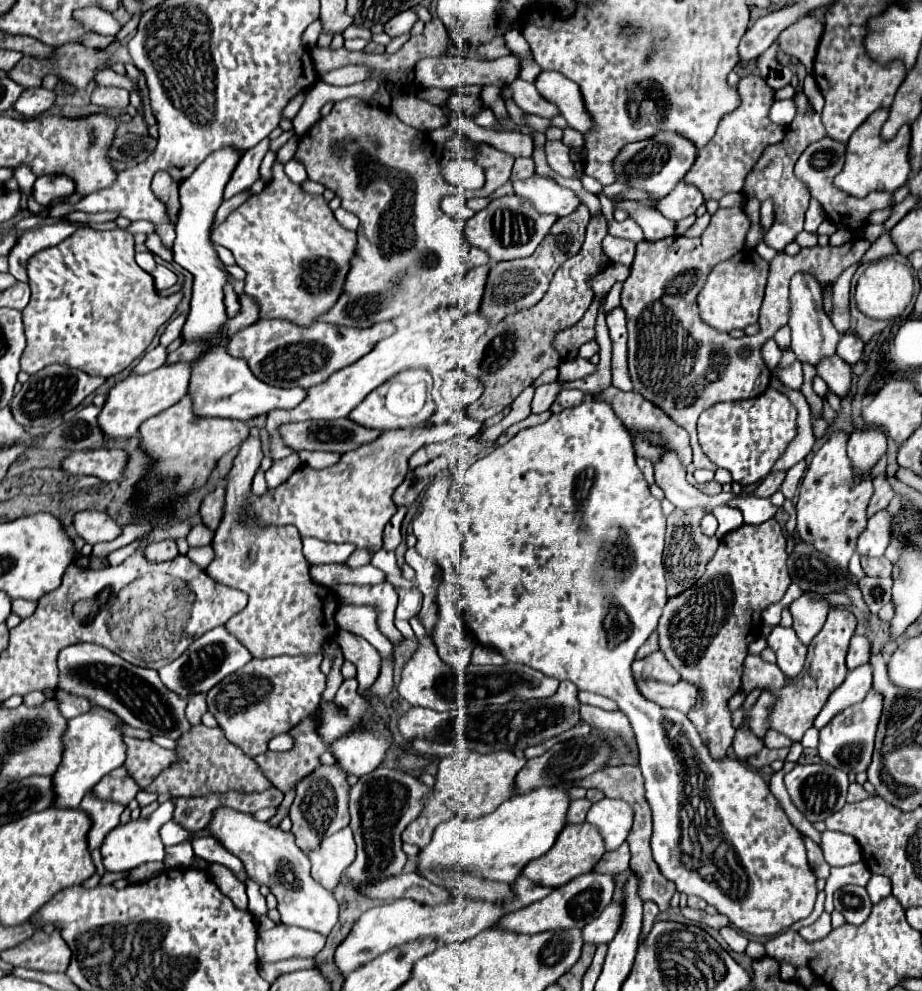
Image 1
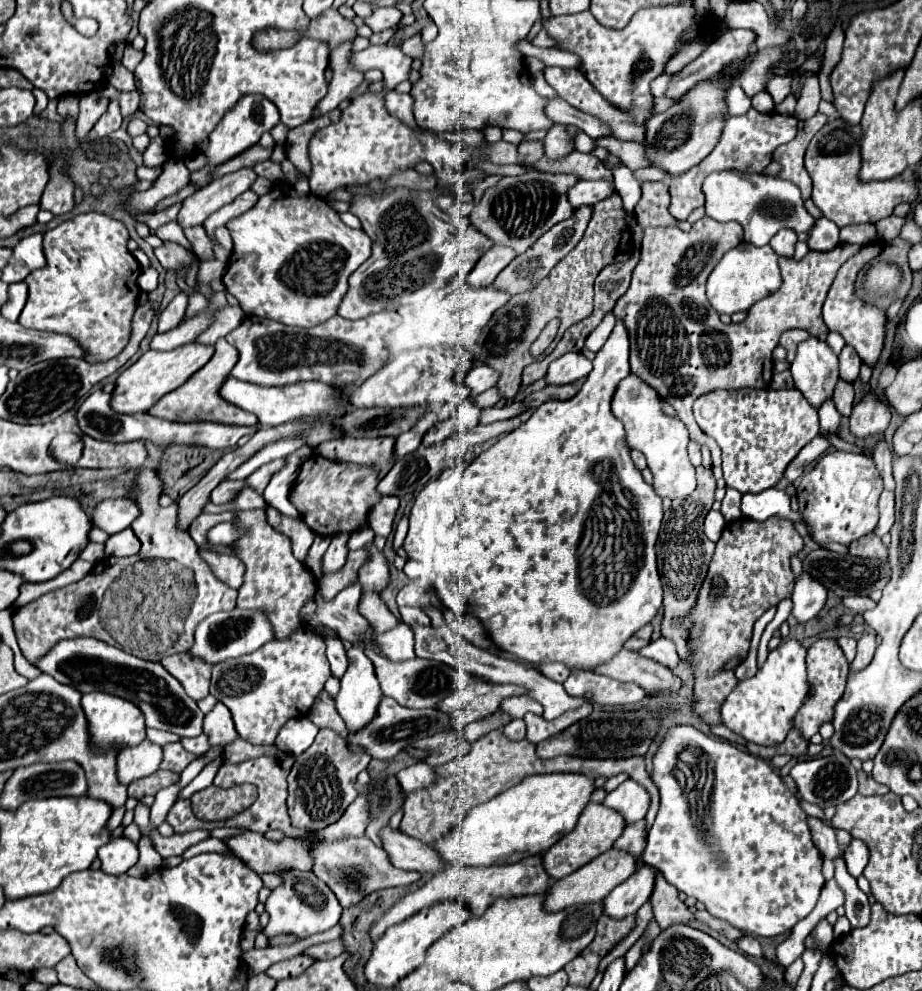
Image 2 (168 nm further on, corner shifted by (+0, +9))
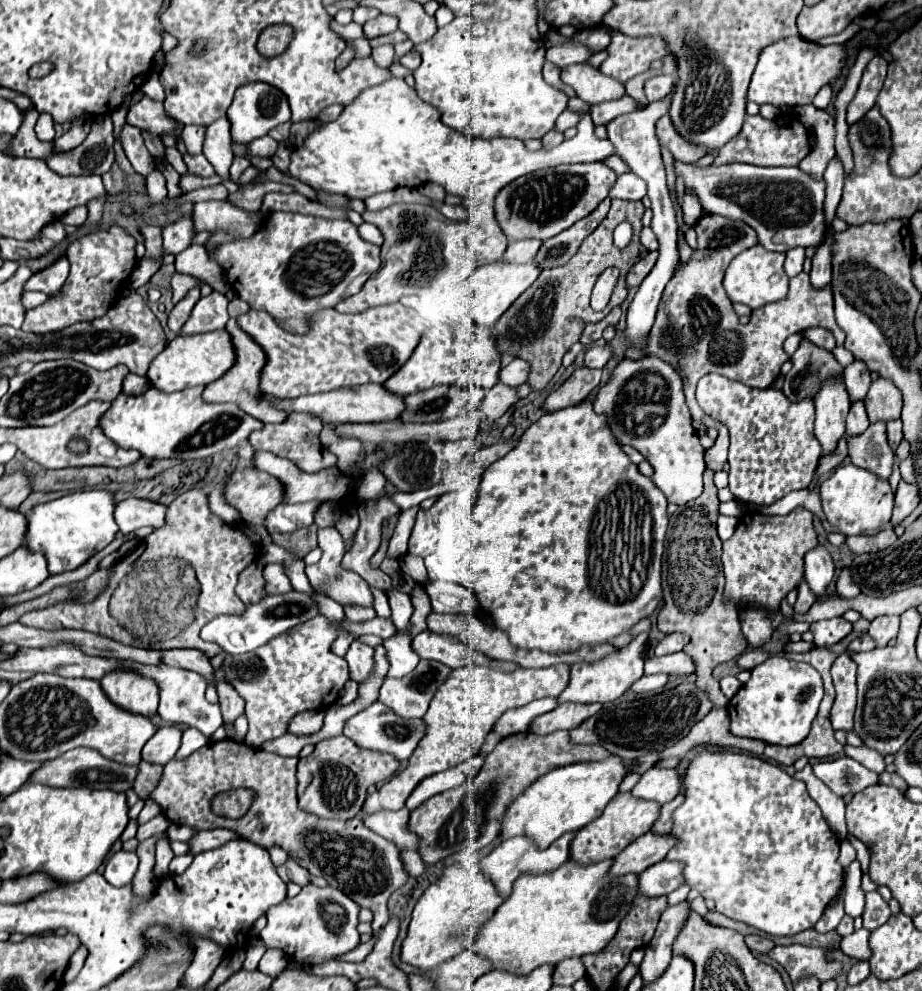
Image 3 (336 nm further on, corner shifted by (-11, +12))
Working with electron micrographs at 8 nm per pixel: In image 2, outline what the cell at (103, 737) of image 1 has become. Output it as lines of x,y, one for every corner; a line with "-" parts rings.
85,693
83,695
83,709
89,721
89,733
91,739
97,747
111,747
111,745
121,745
121,747
131,747
139,745
147,735
145,735
145,717
137,705
131,701
125,701
121,697
113,697
111,693

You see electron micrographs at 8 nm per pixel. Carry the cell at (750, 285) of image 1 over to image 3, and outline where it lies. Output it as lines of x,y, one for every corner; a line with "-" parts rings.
760,244
748,248
740,256
736,256
724,274
724,290
730,298
730,302
746,304
752,310
768,304
768,302
776,302
776,300
786,298
788,282
790,282
790,278
784,272
784,254
764,250
764,246
760,246

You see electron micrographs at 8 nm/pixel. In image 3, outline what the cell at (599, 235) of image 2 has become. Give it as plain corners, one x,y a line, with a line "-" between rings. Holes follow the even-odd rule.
614,198
608,216
582,242
580,250
572,256
572,260
560,268
542,270
536,282
496,322
494,340
496,340
498,352
512,354
530,364
530,374
528,374
526,384
532,390
542,390
552,380
552,376
562,364
562,356
570,350
574,342
580,340
584,322
600,322
614,306
622,304
622,300
626,298
628,286
626,286
624,276
628,268
640,260
640,254
642,254
642,244
638,240
640,230
642,230
642,214
644,214
644,206
640,200
632,202
632,200
-
620,222
630,222
634,228
632,240
626,248
616,248
612,242
612,232
-
608,266
616,266
620,270
620,278
616,282
616,288
612,292
608,306
602,312
594,312
590,308
590,292
598,274
-
572,318
578,318
578,322
572,322

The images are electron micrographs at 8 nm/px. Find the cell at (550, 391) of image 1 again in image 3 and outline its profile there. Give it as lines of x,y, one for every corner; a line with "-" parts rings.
604,344
604,346
596,346
596,348
590,348
584,356
584,366
586,368
602,368
608,358
612,354
612,346
610,344

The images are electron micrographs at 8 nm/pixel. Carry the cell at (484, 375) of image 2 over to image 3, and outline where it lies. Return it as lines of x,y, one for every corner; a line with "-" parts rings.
514,358
508,366
504,366
500,372
498,372
498,382
500,384
506,384
506,386
518,386
518,384
524,384
526,382
526,376
528,376
528,362
520,360
520,358

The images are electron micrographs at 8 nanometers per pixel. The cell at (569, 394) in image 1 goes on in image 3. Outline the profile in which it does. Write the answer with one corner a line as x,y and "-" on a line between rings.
578,368
558,390
550,392
550,396
542,404
542,410
554,412
572,404
580,404
600,384
600,374
600,370

